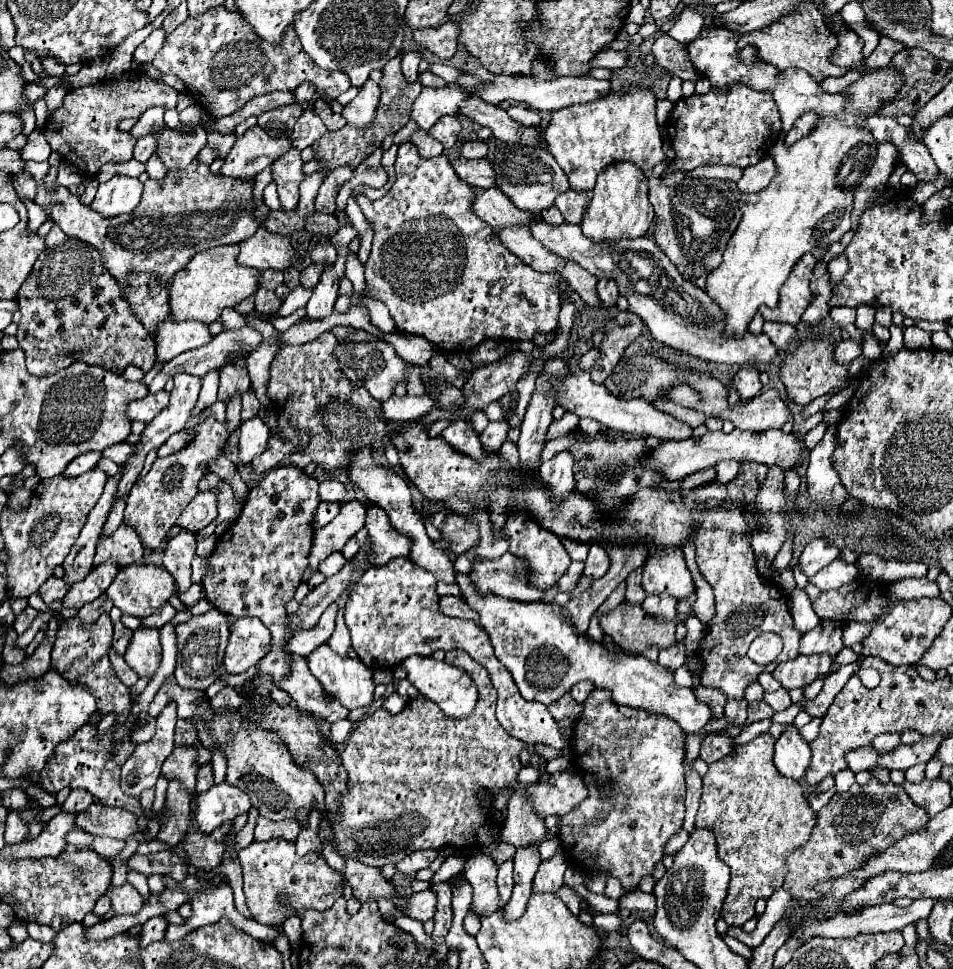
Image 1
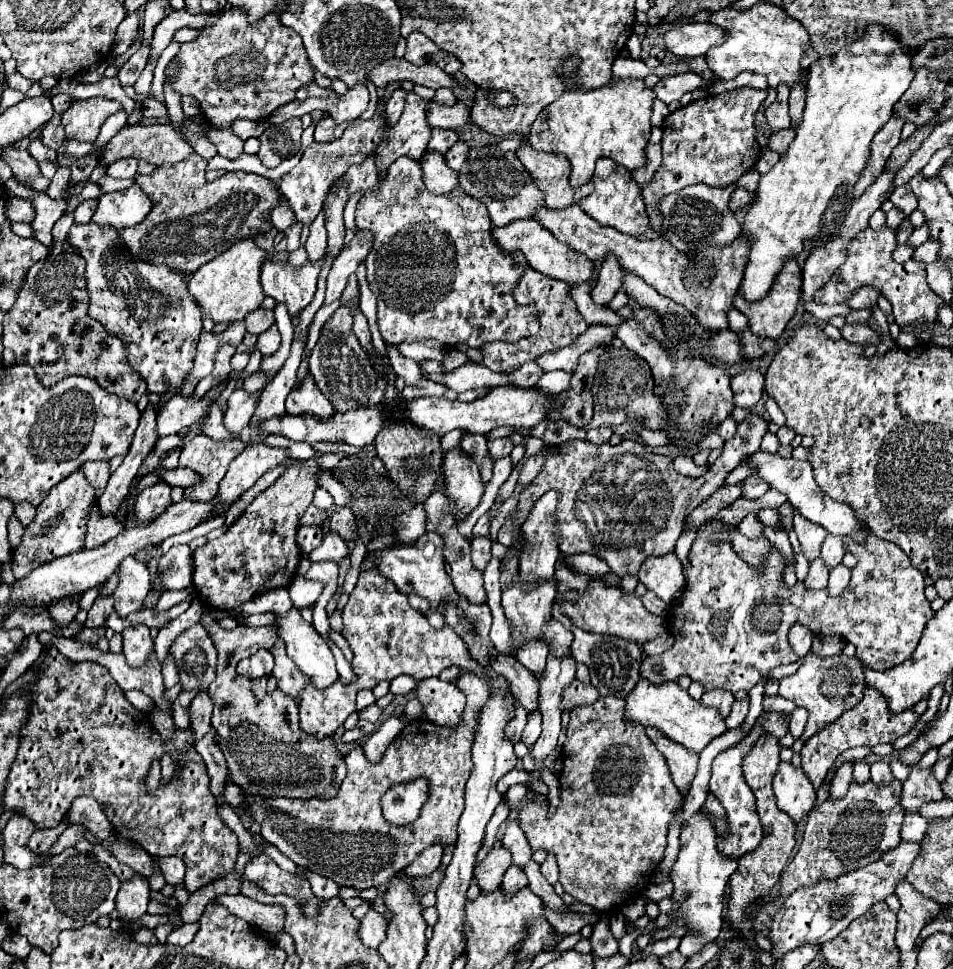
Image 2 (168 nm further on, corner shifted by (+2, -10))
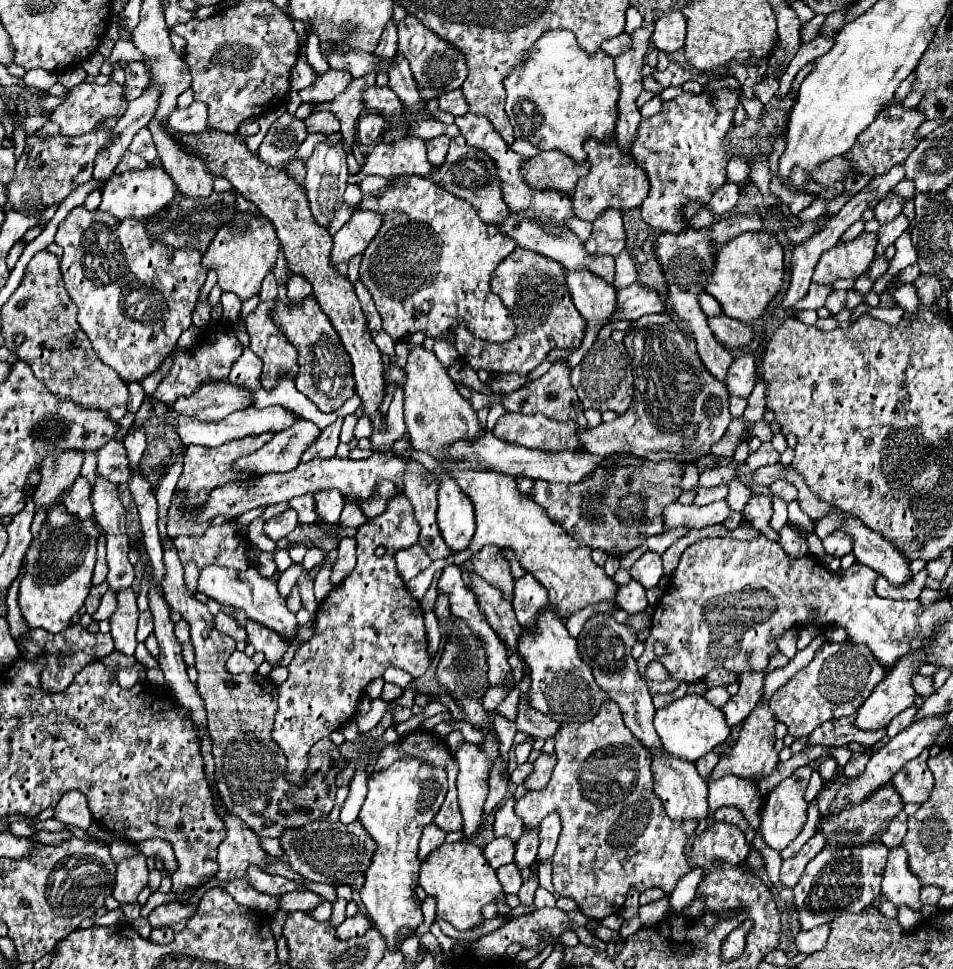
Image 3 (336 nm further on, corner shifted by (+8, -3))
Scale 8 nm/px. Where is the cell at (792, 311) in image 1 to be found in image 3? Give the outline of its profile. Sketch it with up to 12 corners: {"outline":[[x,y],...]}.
{"outline":[[744,232],[716,250],[704,290],[726,316],[762,316],[784,278],[780,242]]}

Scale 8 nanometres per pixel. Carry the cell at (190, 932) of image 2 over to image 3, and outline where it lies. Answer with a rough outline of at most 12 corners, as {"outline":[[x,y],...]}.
{"outline":[[154,928],[150,940],[168,944],[174,940],[170,928]]}

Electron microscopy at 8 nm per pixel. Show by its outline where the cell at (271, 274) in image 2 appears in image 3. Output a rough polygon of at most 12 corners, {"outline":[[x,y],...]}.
{"outline":[[312,296],[272,318],[298,350],[296,390],[326,414],[354,394],[348,352]]}

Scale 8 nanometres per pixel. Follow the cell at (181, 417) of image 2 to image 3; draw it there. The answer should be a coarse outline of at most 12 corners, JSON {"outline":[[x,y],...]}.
{"outline":[[228,380],[202,384],[172,410],[216,422],[252,404]]}

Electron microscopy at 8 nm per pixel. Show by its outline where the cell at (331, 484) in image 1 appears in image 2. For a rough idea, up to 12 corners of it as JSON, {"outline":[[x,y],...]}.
{"outline":[[310,505],[300,519],[300,525],[322,525],[328,511]]}

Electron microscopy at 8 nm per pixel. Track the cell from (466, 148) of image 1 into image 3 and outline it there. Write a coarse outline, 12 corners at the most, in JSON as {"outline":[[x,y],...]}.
{"outline":[[438,136],[426,142],[428,160],[442,164],[450,138]]}

